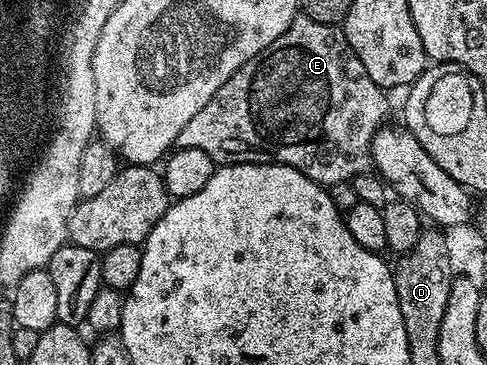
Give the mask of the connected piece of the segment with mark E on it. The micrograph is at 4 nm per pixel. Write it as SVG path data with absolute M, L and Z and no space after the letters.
M303 16L292 19L288 27L285 28L278 37L266 48L262 48L246 64L242 64L225 82L218 88L218 92L206 105L194 116L190 116L190 122L178 132L176 146L179 148L202 148L206 156L210 156L217 164L235 164L237 162L275 162L277 166L289 166L298 172L302 172L310 180L319 182L321 186L327 188L336 182L347 182L357 173L356 154L360 154L369 149L372 135L381 125L382 117L388 112L388 98L385 91L370 76L366 76L366 68L362 68L362 60L354 56L350 44L344 38L343 29L336 26L327 26L321 22L315 22Z

